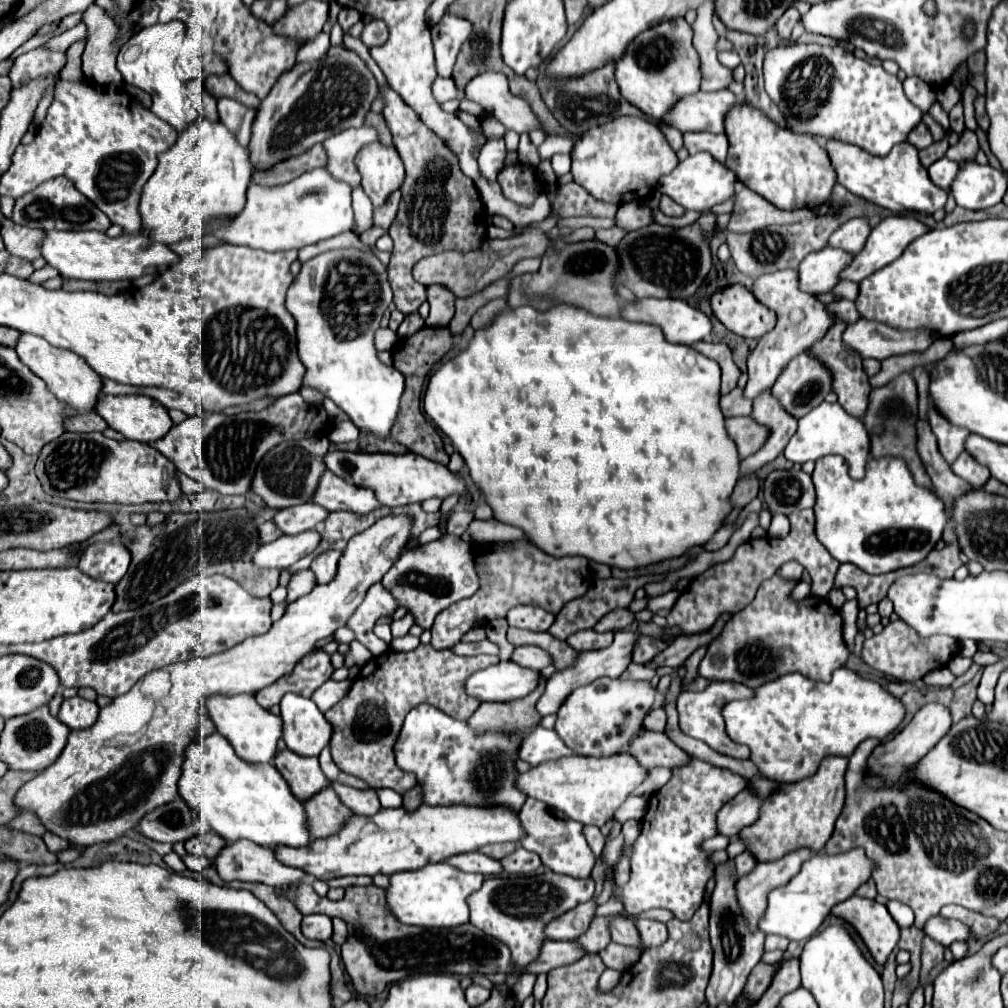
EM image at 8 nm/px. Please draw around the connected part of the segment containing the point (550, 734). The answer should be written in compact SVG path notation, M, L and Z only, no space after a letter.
M536 726L526 740L522 740L518 748L520 760L528 762L530 766L542 764L546 760L558 760L564 756L572 756L572 750L562 744L558 734L554 730L546 730L542 726Z

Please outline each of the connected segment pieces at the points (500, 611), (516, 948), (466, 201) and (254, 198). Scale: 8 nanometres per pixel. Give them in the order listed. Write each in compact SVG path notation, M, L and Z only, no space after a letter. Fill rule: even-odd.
M512 540L512 542L494 542L486 544L484 550L476 548L474 552L476 572L480 576L480 588L474 596L464 598L450 608L444 608L434 619L431 627L430 644L436 650L452 648L460 642L460 638L476 624L496 618L506 618L508 610L520 604L540 606L550 610L552 614L560 612L566 602L580 598L590 588L590 568L586 558L552 558L538 550L534 544L526 540ZM550 590L550 600L548 600Z
M552 870L532 876L498 876L484 880L482 888L468 898L470 922L482 932L488 932L502 944L508 944L512 954L514 972L506 976L506 986L514 986L522 970L540 956L540 948L546 942L544 928L564 912L588 902L594 896L592 878L572 878L566 874L556 874Z
M390 86L380 94L386 98L384 118L394 136L394 148L398 150L406 168L406 180L400 188L400 210L388 230L390 238L394 240L388 276L394 290L396 308L402 314L412 314L428 298L426 286L412 278L412 266L426 256L448 250L478 250L488 238L486 212L482 212L484 204L474 182L460 172L456 156L438 140L438 136L420 120L420 116L408 104L404 104L396 92L390 90Z
M316 168L310 170L302 176L298 176L296 180L282 184L282 186L258 186L258 184L250 184L248 192L246 192L246 208L240 212L240 216L236 216L228 226L220 228L220 230L210 230L208 234L228 242L228 244L236 244L236 246L250 246L250 248L260 248L260 250L292 250L292 248L302 248L308 244L316 244L320 240L328 240L332 236L338 236L342 232L350 232L354 230L354 212L352 212L352 200L350 200L350 184L336 180L326 168Z

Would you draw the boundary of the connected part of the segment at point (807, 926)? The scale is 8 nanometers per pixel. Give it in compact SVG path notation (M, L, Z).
M852 848L842 854L814 854L806 860L800 872L786 884L768 894L768 910L760 918L760 930L764 934L778 934L790 940L808 940L830 914L832 906L850 898L856 888L870 880L876 864L866 856L862 848Z

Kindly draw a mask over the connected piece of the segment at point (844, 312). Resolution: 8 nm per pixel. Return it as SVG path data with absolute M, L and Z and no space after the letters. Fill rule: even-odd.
M840 300L840 302L834 302L834 304L830 304L828 306L836 316L838 316L838 320L846 320L846 322L858 322L862 316L860 316L860 312L858 312L858 308L856 308L856 304L852 302L852 300Z

